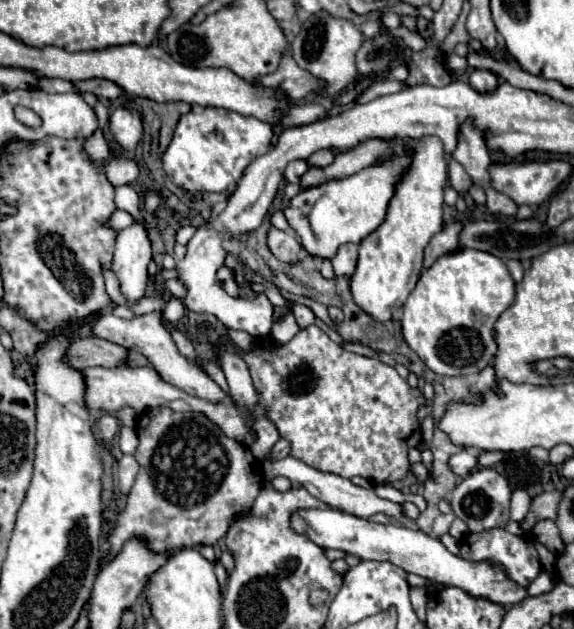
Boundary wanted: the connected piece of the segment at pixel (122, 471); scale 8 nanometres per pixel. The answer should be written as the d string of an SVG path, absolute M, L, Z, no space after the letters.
M122 457L118 461L118 479L120 479L120 489L124 495L128 495L130 487L134 485L134 479L138 475L138 461L134 457Z

